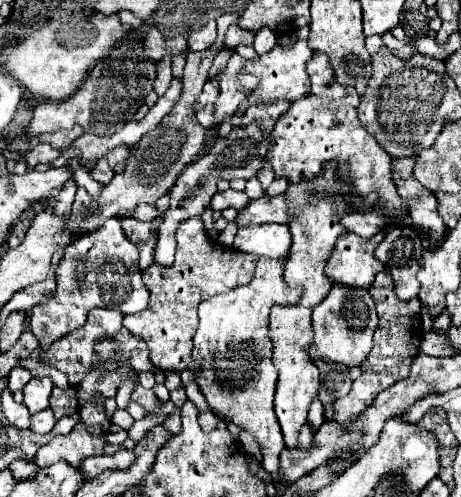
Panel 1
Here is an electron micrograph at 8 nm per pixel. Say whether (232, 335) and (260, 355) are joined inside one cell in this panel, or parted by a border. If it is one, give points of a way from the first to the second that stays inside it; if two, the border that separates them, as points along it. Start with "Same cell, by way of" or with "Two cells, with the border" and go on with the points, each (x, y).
Same cell, by way of (240, 346)

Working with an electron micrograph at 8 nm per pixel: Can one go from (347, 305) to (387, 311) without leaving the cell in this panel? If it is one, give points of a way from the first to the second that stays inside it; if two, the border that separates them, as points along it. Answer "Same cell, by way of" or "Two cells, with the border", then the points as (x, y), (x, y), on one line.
Two cells, with the border (361, 365), (364, 360), (368, 359), (372, 351), (373, 335), (379, 324), (375, 302), (372, 300), (367, 289)

